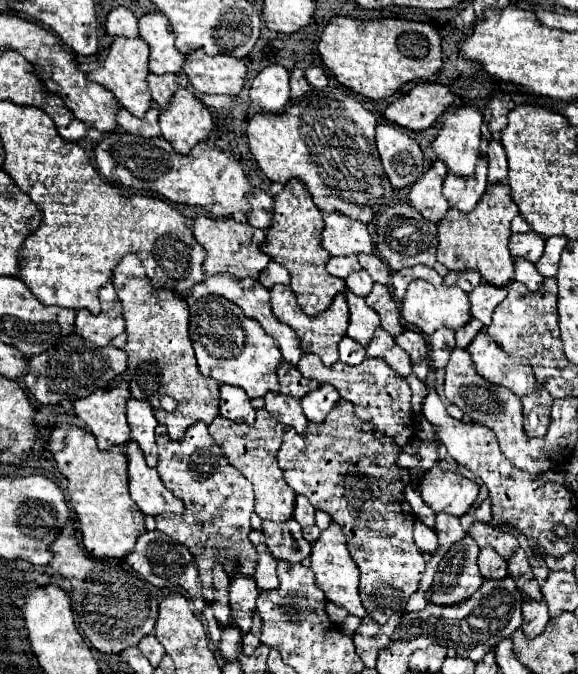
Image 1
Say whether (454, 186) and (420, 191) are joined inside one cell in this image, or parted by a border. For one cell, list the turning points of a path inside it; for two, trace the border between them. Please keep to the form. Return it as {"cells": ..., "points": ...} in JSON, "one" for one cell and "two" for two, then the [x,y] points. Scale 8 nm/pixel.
{"cells":"two","points":[[448,172],[447,177],[443,182],[442,193],[443,196],[447,199],[450,208]]}

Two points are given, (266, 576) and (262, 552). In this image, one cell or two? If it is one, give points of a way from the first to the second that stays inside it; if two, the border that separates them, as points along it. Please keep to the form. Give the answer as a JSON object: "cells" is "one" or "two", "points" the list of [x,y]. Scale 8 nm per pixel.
{"cells":"one","points":[[264,564]]}

